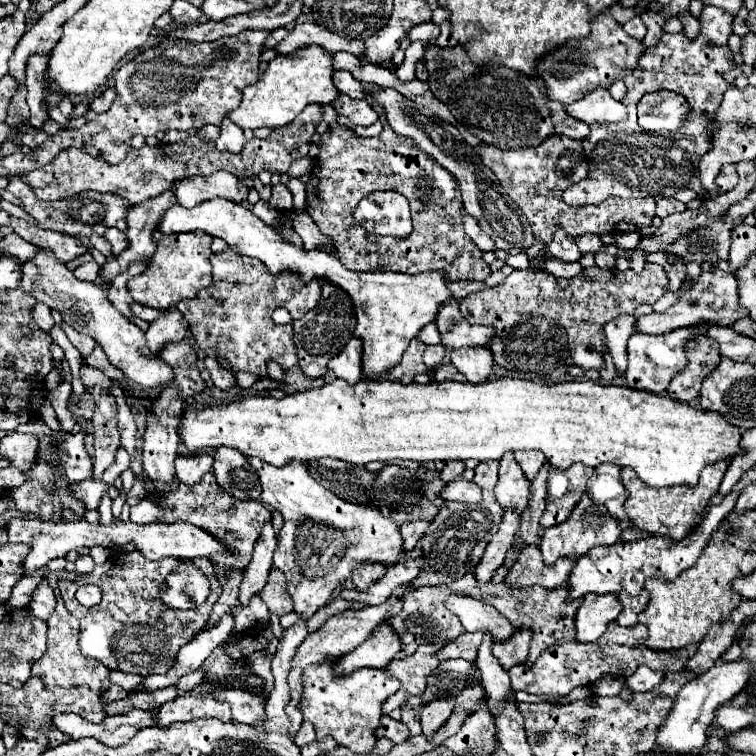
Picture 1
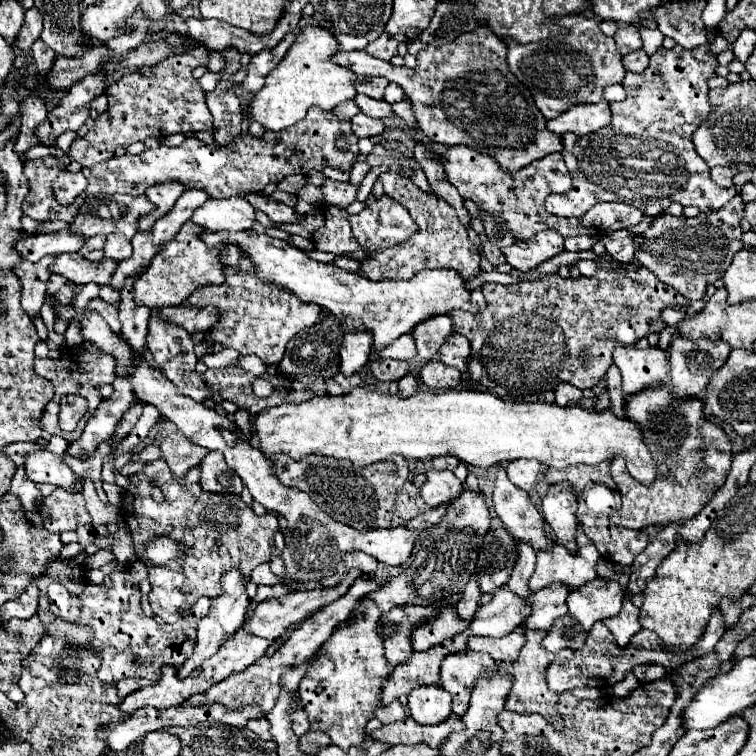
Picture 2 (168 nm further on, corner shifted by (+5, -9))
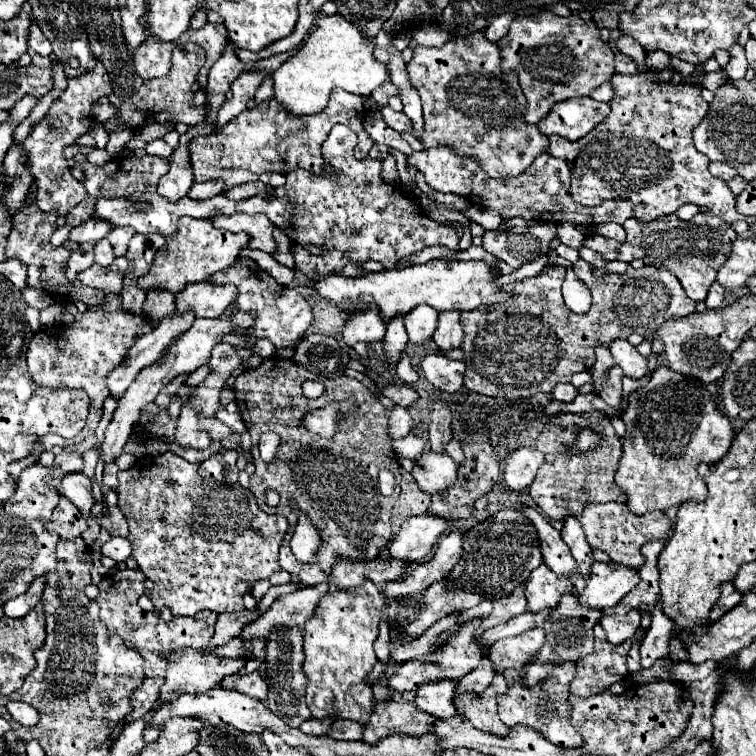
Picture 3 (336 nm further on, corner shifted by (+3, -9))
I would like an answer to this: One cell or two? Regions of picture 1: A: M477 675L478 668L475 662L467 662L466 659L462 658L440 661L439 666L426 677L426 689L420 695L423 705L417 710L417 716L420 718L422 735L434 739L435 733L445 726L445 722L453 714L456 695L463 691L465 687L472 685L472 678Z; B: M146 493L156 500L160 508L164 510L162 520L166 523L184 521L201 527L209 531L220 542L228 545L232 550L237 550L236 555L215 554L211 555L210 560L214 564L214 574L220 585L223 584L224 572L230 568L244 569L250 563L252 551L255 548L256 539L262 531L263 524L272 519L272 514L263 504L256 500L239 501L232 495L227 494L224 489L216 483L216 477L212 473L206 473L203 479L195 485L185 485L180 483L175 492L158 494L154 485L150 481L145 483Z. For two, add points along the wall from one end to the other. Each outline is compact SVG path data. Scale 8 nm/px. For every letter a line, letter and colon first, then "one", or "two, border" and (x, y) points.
A: two, border (454, 698), (432, 699), (423, 705)
B: one

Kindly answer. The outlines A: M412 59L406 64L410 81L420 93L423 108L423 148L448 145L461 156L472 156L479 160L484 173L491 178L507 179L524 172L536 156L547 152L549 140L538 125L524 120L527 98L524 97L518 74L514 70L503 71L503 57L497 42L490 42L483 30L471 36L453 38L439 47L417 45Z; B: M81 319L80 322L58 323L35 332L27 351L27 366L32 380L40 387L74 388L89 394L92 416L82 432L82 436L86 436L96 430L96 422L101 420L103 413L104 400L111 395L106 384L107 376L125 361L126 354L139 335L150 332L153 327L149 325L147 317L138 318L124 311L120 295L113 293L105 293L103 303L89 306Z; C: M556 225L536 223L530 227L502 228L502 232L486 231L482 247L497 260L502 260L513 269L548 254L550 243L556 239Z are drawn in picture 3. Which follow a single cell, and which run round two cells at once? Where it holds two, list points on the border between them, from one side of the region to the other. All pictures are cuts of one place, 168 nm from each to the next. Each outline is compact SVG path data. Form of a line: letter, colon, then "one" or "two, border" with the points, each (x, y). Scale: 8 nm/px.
A: one
B: one
C: one

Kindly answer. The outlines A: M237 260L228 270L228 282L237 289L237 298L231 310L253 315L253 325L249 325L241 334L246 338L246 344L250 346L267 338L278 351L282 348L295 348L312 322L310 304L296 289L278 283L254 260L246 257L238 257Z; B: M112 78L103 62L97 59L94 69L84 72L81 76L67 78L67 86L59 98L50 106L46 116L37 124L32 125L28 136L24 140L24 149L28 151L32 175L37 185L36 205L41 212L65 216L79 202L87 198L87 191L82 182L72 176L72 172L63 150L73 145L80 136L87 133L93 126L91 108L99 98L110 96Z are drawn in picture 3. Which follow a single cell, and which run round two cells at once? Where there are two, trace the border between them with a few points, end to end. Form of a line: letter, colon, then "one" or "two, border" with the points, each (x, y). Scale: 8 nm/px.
A: one
B: one

